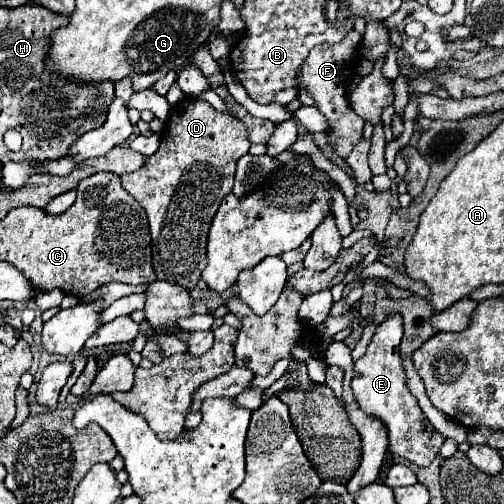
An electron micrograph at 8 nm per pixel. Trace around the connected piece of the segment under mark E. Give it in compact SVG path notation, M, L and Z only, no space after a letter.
M393 312L385 322L377 326L367 352L359 360L355 360L355 376L351 380L351 390L367 414L385 422L389 430L389 450L393 454L407 458L415 466L429 466L445 438L429 424L429 420L417 404L417 398L407 388L407 374L401 366L399 356L401 336L403 318L401 314Z

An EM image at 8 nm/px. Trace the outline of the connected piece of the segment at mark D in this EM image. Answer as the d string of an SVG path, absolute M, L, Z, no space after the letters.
M193 98L183 100L173 106L171 118L165 122L161 134L159 150L147 158L147 162L131 172L121 176L121 184L125 190L145 208L153 238L153 270L157 280L165 280L169 284L177 284L185 290L193 290L201 278L203 268L207 266L207 236L211 220L221 204L221 200L231 192L235 178L237 160L247 154L251 148L249 132L241 120L229 114L217 112L209 102Z

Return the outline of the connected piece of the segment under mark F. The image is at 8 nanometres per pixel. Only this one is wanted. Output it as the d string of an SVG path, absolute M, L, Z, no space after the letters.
M349 32L349 38L345 42L339 42L339 46L319 46L317 50L311 50L305 66L301 68L301 78L297 78L297 86L305 88L315 98L315 108L319 108L331 122L331 130L327 132L333 152L339 158L347 158L351 150L357 146L357 142L363 138L363 118L357 116L349 102L347 102L347 84L357 74L357 48L361 42L359 32Z

